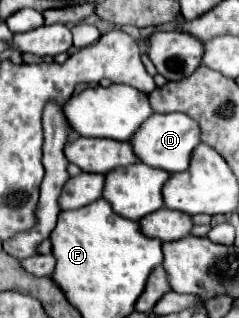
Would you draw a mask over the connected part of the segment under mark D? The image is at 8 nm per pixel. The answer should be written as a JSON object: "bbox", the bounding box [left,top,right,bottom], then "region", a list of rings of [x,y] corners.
{"bbox":[130,114,200,174],"region":[[[152,114],[148,118],[148,122],[144,122],[140,126],[140,130],[136,130],[130,144],[140,162],[144,162],[152,168],[166,170],[170,174],[184,172],[184,170],[188,170],[190,152],[200,144],[200,128],[186,114]]]}

